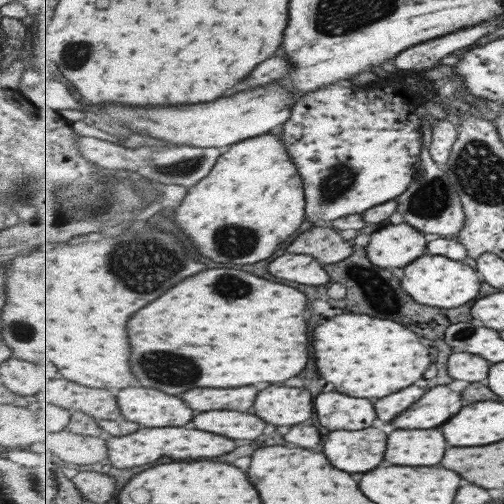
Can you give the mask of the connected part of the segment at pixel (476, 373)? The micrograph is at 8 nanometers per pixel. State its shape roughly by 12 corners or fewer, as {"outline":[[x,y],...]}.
{"outline":[[468,352],[449,357],[449,374],[469,383],[486,382],[491,365]]}

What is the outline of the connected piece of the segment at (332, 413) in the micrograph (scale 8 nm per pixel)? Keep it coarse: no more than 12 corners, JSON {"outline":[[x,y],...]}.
{"outline":[[319,394],[315,410],[329,430],[363,430],[377,412],[371,400]]}

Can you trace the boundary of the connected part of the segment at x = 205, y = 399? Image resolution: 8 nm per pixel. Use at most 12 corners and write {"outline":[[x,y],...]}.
{"outline":[[193,388],[183,400],[199,412],[247,412],[259,388]]}

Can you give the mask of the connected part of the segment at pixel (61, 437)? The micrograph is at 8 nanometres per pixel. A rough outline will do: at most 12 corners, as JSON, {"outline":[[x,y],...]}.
{"outline":[[69,430],[35,441],[35,450],[53,452],[71,464],[105,460],[103,438]]}

